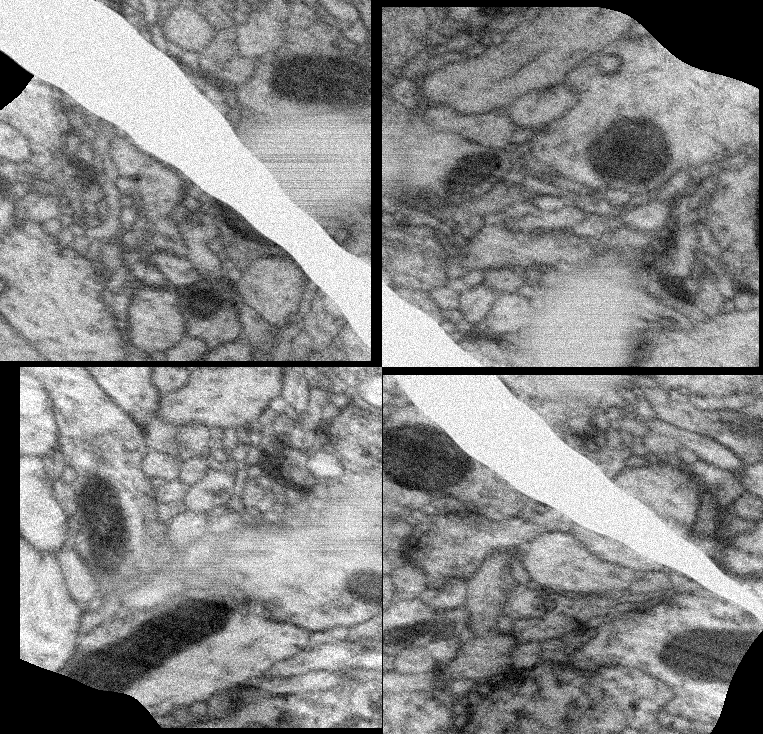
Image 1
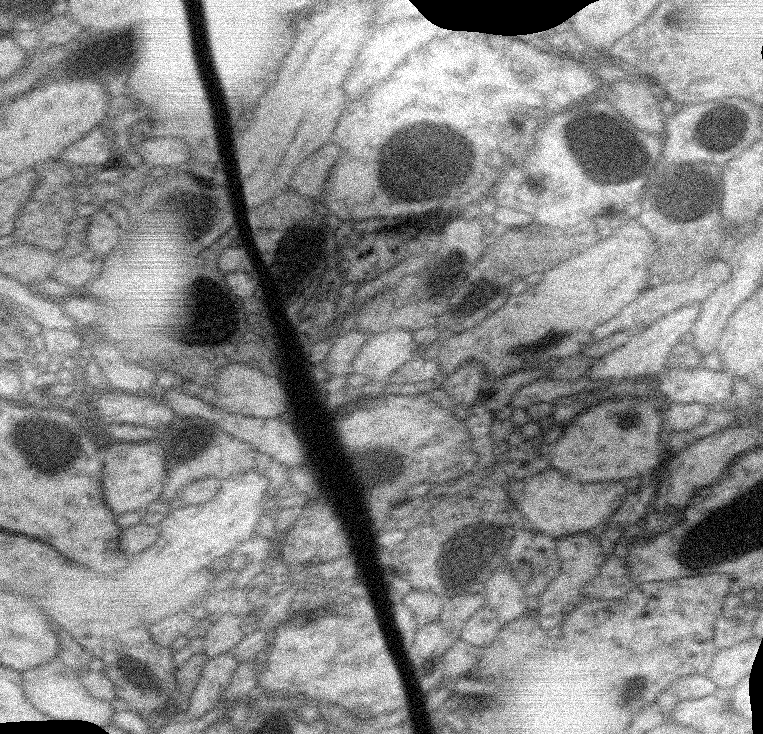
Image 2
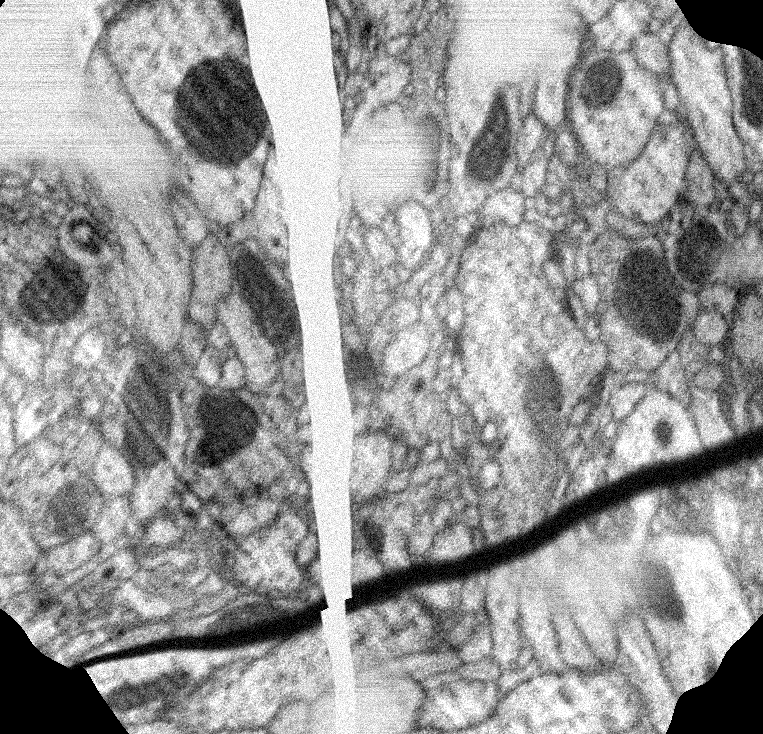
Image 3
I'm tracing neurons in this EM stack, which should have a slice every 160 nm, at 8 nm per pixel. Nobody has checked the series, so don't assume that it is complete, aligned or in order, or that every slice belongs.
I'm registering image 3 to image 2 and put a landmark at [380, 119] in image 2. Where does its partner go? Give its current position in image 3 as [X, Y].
[157, 118]

